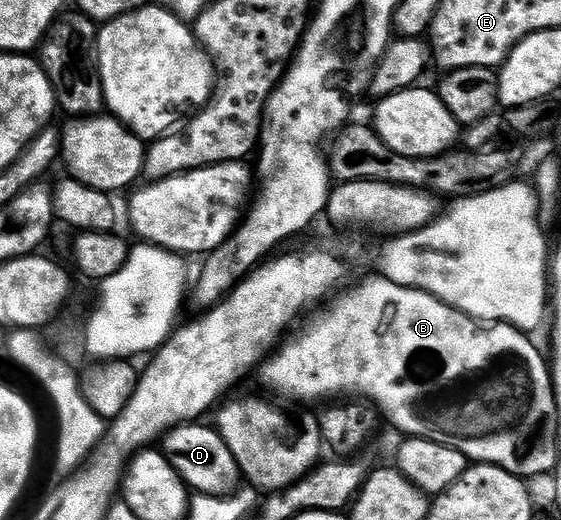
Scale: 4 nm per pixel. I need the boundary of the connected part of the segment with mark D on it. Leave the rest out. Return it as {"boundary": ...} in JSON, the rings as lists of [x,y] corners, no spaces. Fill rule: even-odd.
{"boundary":[[[190,422],[188,424],[180,424],[178,428],[169,429],[160,441],[159,448],[160,451],[165,453],[173,469],[181,475],[181,479],[185,481],[186,485],[194,493],[202,493],[209,496],[226,496],[235,492],[242,481],[241,471],[227,446],[227,442],[223,442],[221,433],[217,431],[216,427],[209,425],[208,428],[205,422]]]}

